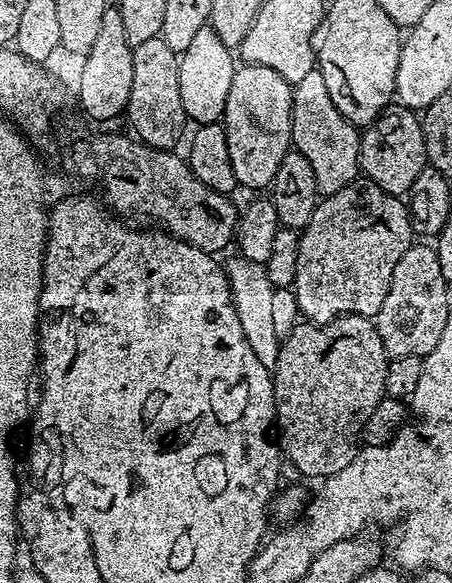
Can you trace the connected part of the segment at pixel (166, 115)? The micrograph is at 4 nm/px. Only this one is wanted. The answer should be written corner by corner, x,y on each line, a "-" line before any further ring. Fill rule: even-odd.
161,35
133,46
133,50
132,95
126,104
125,116
130,117
132,133
137,140
157,149
173,150
188,126
184,103
180,99
179,54
164,43

